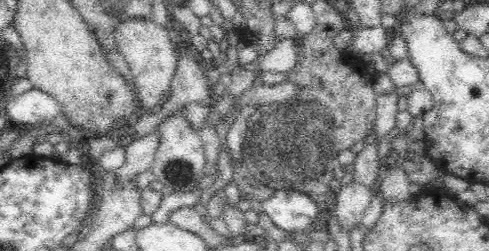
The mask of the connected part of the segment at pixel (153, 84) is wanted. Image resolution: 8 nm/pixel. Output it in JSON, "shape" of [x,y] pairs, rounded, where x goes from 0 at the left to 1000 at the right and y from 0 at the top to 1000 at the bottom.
{"shape":[[[266,80],[241,104],[241,175],[245,175],[245,223],[258,231],[274,295],[286,430],[303,446],[319,414],[323,422],[344,414],[344,398],[352,390],[352,319],[360,303],[368,239],[368,183],[352,167],[344,120],[319,96],[315,80]]]}

